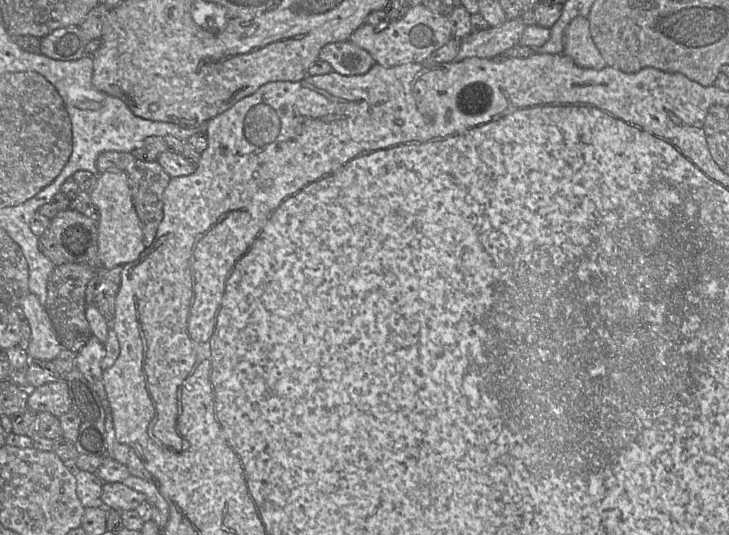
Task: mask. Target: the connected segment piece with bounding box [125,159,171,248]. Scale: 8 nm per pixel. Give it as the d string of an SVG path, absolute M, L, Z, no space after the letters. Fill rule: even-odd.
M136 159L125 172L132 202L140 220L143 244L148 248L163 219L163 194L171 177L157 161Z

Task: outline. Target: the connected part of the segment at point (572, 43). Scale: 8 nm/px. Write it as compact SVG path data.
M576 16L567 26L563 53L582 68L600 70L607 66L590 35L589 21L583 16Z

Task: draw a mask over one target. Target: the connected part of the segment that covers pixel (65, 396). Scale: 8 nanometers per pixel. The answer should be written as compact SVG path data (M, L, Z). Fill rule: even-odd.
M64 378L29 388L28 408L39 413L49 412L56 417L71 411L71 398Z

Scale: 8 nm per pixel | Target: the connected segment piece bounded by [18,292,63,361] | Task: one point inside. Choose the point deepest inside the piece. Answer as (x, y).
(44, 344)

